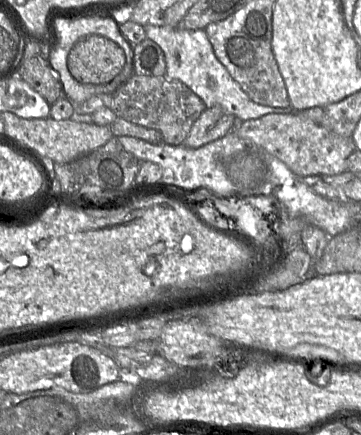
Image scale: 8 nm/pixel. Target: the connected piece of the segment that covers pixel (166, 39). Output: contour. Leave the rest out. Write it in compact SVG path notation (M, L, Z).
M144 26L147 38L155 42L163 51L166 61L166 75L191 89L207 108L220 106L240 121L260 118L266 114L289 114L293 108L278 108L258 104L251 100L228 70L216 57L205 30L187 30L181 26Z

